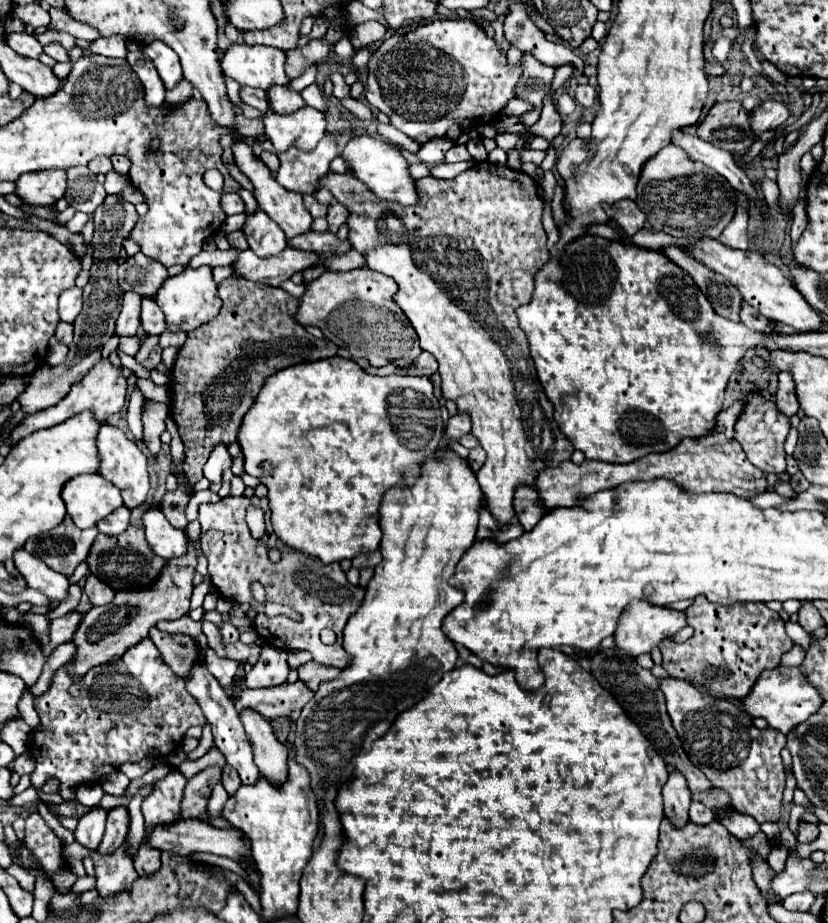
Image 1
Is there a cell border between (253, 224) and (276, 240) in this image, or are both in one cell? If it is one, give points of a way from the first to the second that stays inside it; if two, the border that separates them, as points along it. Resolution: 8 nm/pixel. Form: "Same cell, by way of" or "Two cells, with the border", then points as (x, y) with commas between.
Same cell, by way of (268, 228)

